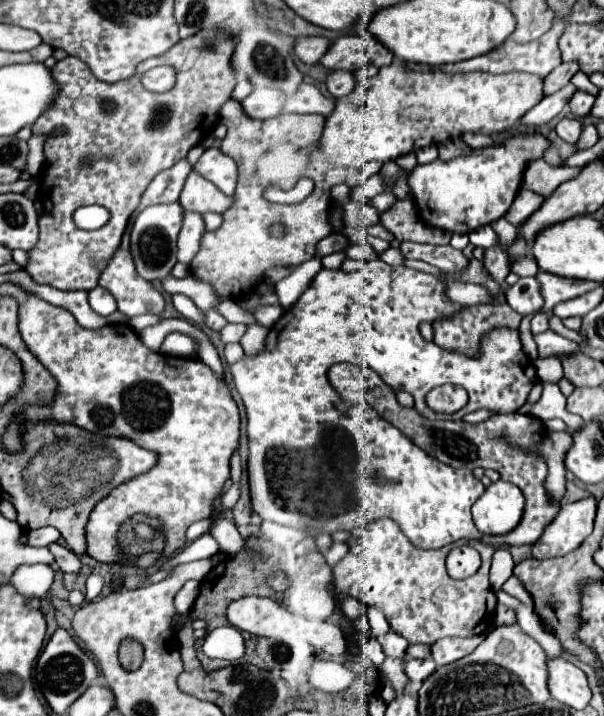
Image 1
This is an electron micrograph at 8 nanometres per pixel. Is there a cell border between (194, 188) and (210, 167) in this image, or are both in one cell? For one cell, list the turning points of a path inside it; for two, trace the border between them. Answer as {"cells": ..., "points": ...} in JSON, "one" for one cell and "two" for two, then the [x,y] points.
{"cells":"two","points":[[192,171],[213,182],[223,194],[227,196],[234,195]]}

